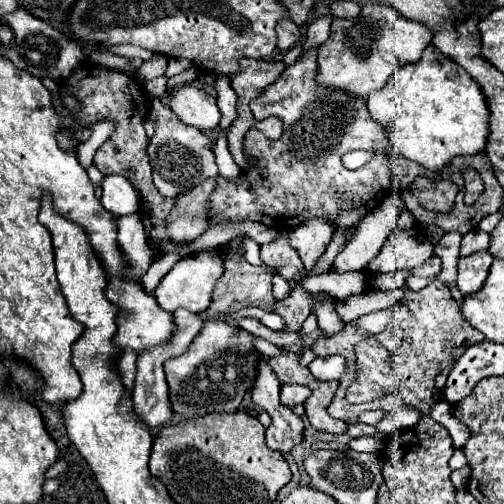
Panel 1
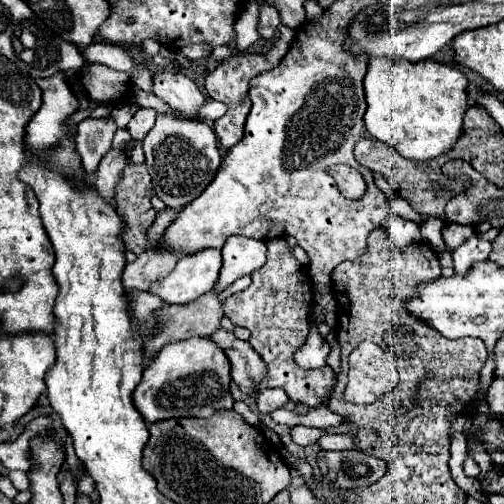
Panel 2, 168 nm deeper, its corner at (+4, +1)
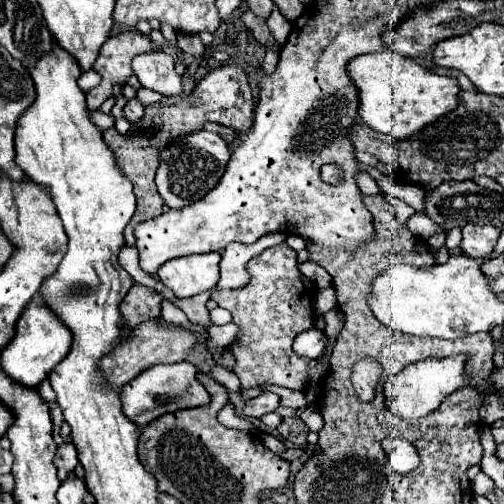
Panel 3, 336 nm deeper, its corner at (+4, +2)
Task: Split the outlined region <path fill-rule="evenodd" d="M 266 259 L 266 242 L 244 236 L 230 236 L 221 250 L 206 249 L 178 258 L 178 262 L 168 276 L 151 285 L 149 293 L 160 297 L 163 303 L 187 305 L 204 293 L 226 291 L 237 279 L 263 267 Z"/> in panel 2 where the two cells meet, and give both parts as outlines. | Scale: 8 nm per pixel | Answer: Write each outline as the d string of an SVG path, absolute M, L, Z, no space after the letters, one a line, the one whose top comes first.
M230 236L221 249L222 268L214 292L226 291L241 277L263 267L267 259L266 242L244 236Z
M206 249L178 258L175 267L164 279L151 285L149 293L157 295L163 303L187 305L200 298L204 293L213 291L222 268L221 250Z

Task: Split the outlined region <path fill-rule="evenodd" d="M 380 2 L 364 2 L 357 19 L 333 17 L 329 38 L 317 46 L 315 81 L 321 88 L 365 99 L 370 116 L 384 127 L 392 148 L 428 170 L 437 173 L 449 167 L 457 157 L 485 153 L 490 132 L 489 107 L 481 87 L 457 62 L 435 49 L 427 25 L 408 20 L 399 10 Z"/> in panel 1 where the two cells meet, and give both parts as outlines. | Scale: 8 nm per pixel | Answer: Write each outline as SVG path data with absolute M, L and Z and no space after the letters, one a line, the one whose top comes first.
M384 1L380 2L381 4L364 2L357 19L333 17L329 38L317 46L315 81L321 88L367 99L371 92L384 88L400 67L421 60L423 50L432 43L431 30L421 22L404 18L399 10Z
M430 43L423 50L421 60L400 67L384 88L371 92L365 104L372 119L384 127L385 135L401 156L411 159L435 171L443 171L457 157L475 156L485 153L489 140L489 107L481 87L464 71L457 62L449 59L443 52L437 51Z

